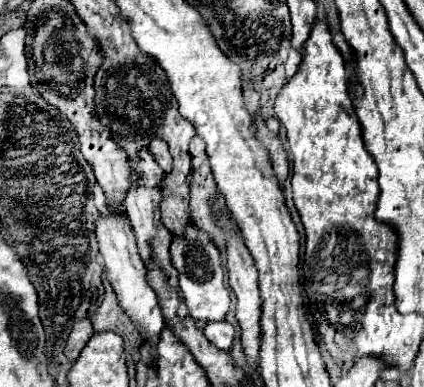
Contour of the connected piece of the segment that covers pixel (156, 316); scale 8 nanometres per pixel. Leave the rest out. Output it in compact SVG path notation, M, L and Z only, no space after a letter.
M108 209L108 215L100 215L96 219L96 237L98 237L100 253L104 257L106 275L118 295L118 303L122 305L124 313L138 323L142 337L150 339L150 343L156 345L160 331L164 327L164 319L156 301L156 293L146 283L146 265L140 259L140 253L136 247L136 235L134 235L134 229L130 227L128 215L114 215L114 211Z

